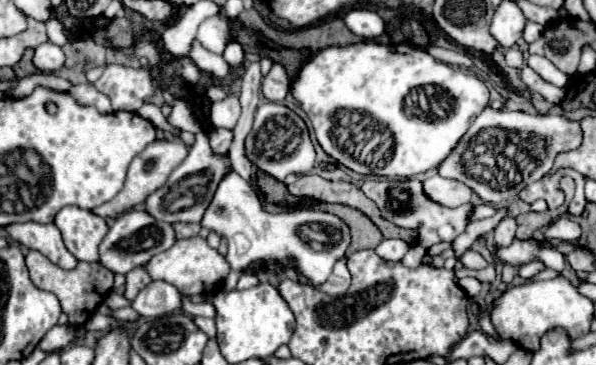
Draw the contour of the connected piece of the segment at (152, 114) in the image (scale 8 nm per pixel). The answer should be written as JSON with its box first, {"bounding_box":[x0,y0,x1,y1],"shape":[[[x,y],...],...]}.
{"bounding_box":[137,102,179,137],"shape":[[[145,102],[137,111],[138,115],[148,120],[157,129],[171,132],[173,135],[179,137],[179,129],[175,128],[167,122],[163,116],[161,109],[151,102]]]}

